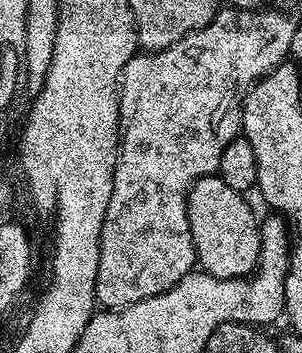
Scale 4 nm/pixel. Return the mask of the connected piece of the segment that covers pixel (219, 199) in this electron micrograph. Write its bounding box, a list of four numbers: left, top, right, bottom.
[187,174,261,279]

